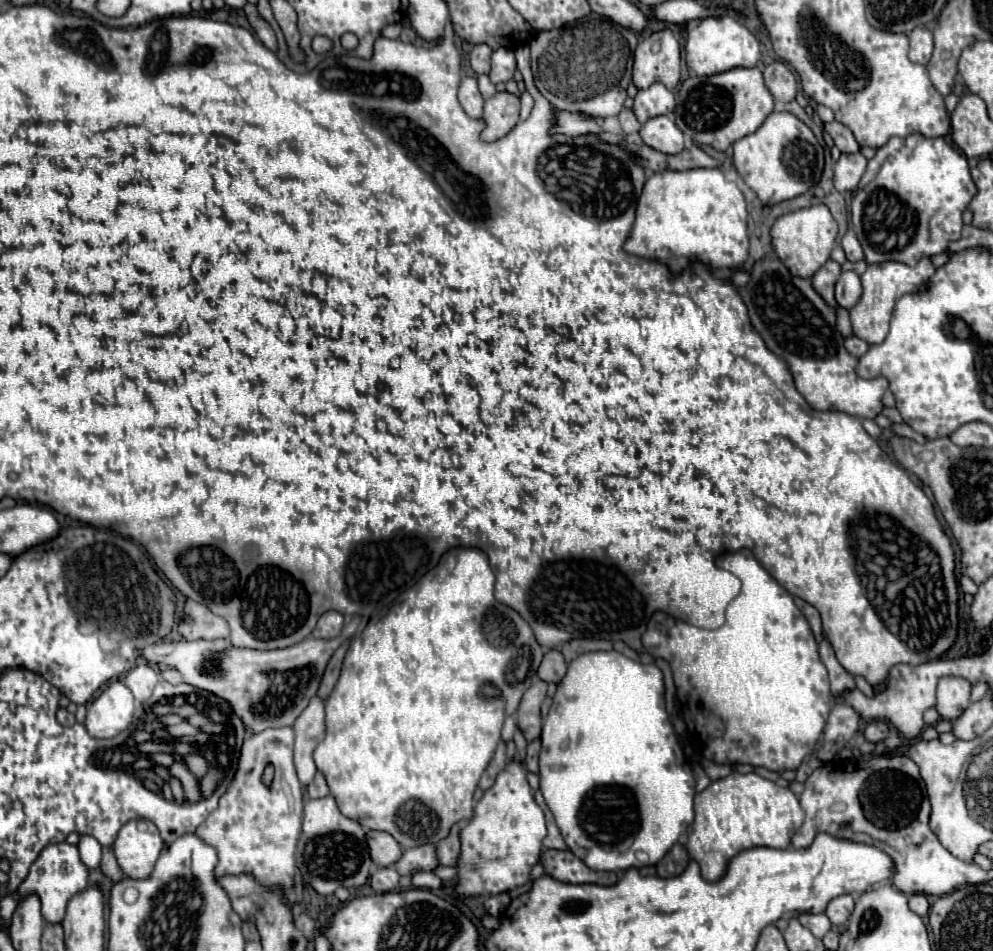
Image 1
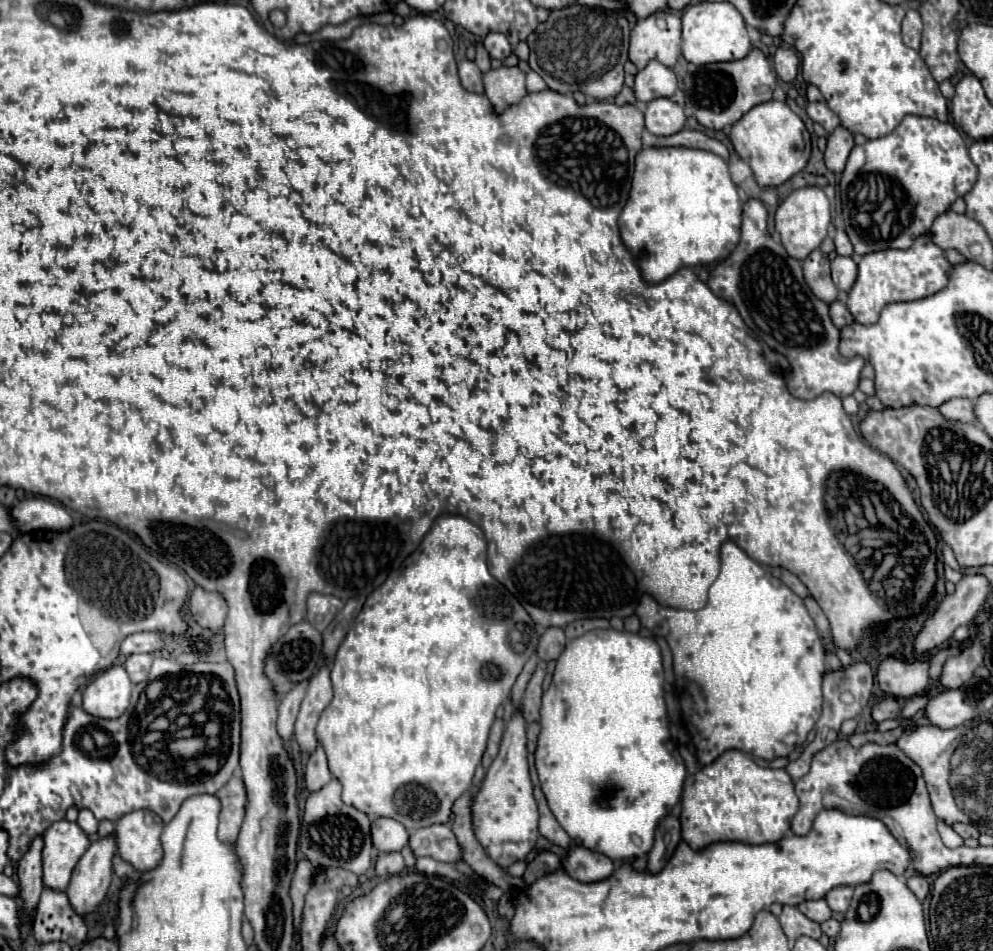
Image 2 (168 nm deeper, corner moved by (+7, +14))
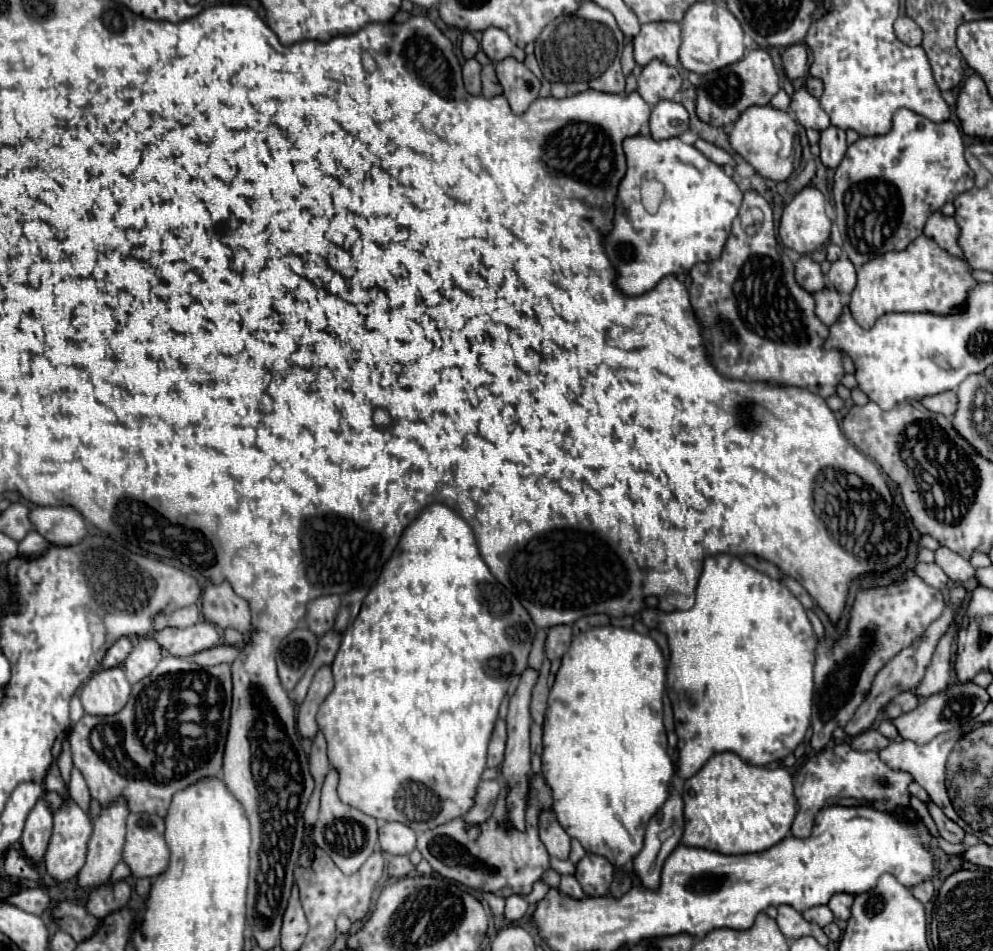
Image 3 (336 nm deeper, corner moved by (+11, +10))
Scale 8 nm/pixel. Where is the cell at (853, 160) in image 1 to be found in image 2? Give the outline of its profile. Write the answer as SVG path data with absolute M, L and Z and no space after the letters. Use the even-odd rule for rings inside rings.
M837 126L827 136L827 150L825 150L825 164L827 164L827 168L833 170L833 172L843 172L847 156L849 156L853 146L855 146L853 134L847 128Z

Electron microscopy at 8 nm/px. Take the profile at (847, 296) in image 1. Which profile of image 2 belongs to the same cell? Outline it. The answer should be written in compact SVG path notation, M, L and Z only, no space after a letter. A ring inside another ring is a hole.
M837 256L831 262L831 274L833 274L833 282L837 284L837 288L843 290L843 292L847 292L855 284L857 264L849 256Z

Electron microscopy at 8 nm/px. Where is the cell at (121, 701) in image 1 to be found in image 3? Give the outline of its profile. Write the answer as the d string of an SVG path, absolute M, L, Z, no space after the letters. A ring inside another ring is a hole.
M107 668L91 676L91 680L81 690L81 704L87 714L93 716L111 716L117 714L129 700L131 684L125 680L125 672L121 668Z

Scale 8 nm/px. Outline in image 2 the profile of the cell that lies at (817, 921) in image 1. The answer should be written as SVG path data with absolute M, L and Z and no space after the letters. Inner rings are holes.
M805 900L805 902L801 902L797 908L799 908L807 918L811 918L813 922L819 922L819 924L825 922L825 920L829 920L831 914L833 914L825 900Z

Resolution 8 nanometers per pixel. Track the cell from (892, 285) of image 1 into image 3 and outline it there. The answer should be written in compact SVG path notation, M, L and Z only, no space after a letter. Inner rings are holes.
M927 236L915 238L901 252L885 252L857 270L857 286L849 310L861 328L871 328L887 312L955 312L965 302L965 292L977 284L961 258L949 256Z

